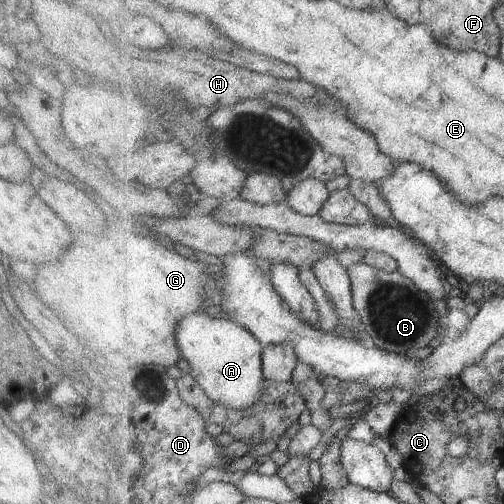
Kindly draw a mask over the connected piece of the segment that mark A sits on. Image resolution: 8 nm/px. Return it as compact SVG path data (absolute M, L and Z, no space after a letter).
M207 313L191 314L179 322L177 340L192 375L202 385L204 397L228 409L242 411L253 408L261 400L266 379L262 364L265 345L243 325Z

